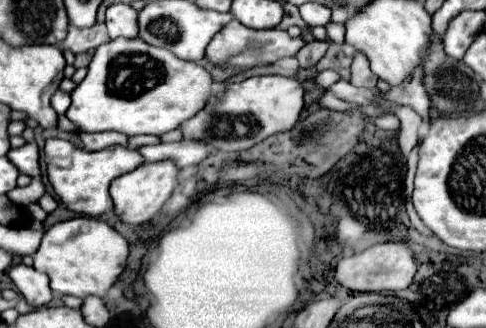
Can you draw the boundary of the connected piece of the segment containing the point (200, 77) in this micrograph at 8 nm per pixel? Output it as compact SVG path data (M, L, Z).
M139 37L115 39L97 47L87 77L73 91L73 103L67 111L67 119L73 121L81 133L119 131L125 135L163 135L191 119L195 111L203 109L213 93L213 79L201 65L177 59L171 51L149 45Z

